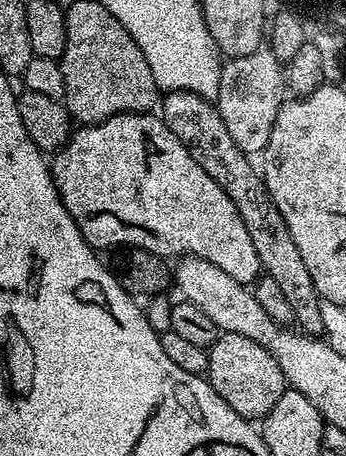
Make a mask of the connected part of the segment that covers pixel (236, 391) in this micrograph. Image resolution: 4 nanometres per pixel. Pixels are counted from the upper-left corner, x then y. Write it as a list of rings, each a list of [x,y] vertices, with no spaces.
[[[221,333],[207,348],[209,353],[209,370],[207,378],[215,389],[235,413],[250,421],[260,420],[269,412],[271,405],[283,397],[287,389],[283,369],[279,369],[279,361],[271,357],[259,341],[251,341],[251,337],[242,337],[240,333]]]

